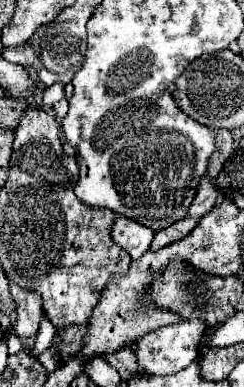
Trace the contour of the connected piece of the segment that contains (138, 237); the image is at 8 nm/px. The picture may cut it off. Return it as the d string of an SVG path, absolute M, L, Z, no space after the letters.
M117 217L113 231L111 231L115 243L119 243L123 249L129 251L131 259L139 259L151 245L155 231L147 229L127 217Z

